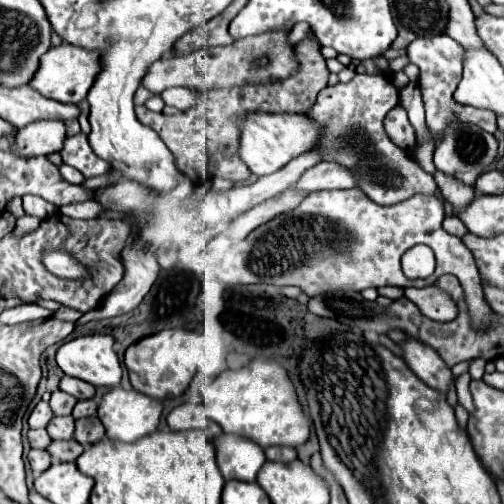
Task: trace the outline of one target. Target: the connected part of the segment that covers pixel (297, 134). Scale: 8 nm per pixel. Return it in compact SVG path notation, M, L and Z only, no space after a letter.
M242 114L236 118L240 130L240 160L252 174L264 176L280 170L292 158L308 152L318 140L318 124L304 114Z

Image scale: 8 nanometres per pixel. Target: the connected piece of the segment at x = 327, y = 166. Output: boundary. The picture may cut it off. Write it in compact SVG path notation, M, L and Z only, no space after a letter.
M320 162L308 168L302 178L290 186L292 190L300 192L316 192L316 190L334 190L334 188L352 188L356 184L352 172L340 164Z

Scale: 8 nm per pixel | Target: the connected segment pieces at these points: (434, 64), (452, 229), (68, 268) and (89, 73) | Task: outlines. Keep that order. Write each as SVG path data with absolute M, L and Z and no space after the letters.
M438 34L438 36L432 36L432 38L418 38L416 42L412 42L408 46L408 58L410 58L410 62L414 62L420 68L420 80L418 82L420 82L422 100L424 100L424 106L426 106L426 124L430 126L436 142L440 142L442 130L452 120L472 122L472 124L484 128L490 134L496 130L496 114L492 114L490 110L478 110L474 106L458 104L454 100L454 90L460 82L462 60L464 60L462 46L456 40L452 40L446 34Z
M446 216L444 222L442 222L442 226L444 226L444 230L446 230L448 234L454 234L454 236L458 236L458 238L462 238L462 236L468 232L468 228L460 222L458 216Z
M48 250L44 252L44 268L58 278L66 280L84 280L90 276L90 268L82 266L80 258L68 254L66 250Z
M60 44L56 48L50 48L40 58L40 66L34 78L30 80L30 86L46 98L52 98L64 104L80 104L86 98L90 86L94 84L98 72L100 72L100 62L94 52L72 46L72 44Z

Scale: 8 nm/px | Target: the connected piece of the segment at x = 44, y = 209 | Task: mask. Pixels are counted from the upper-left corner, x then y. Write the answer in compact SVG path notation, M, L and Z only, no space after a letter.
M26 194L26 196L22 196L22 200L24 200L24 210L26 210L26 214L40 216L42 220L48 218L48 216L52 216L52 214L58 210L56 206L52 206L50 202L44 202L44 198L34 196L34 194Z

